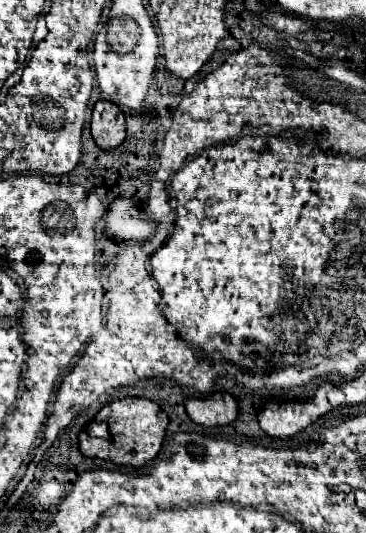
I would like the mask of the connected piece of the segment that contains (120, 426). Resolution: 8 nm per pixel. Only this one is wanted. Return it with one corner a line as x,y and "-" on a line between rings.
125,397
125,399
119,399
119,401
105,405
97,413
97,421
109,423
109,431
113,435
113,441
93,439
87,433
81,433
79,435
79,451
87,457
111,459
115,463
133,465
133,467
145,465
147,461
151,461
159,453
167,423
169,423
167,415
163,413
163,409
157,403
153,403
149,399
141,399
141,397

